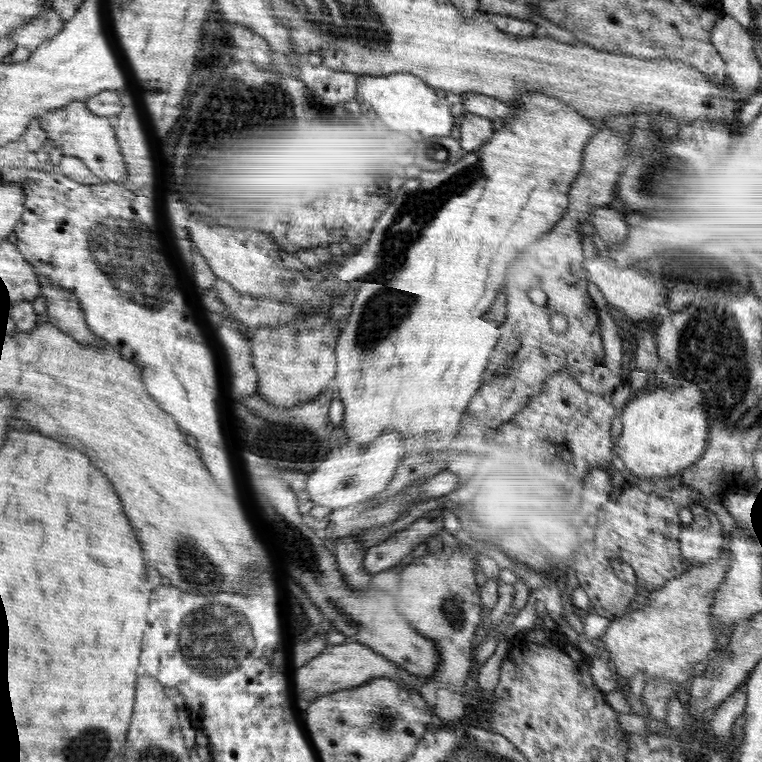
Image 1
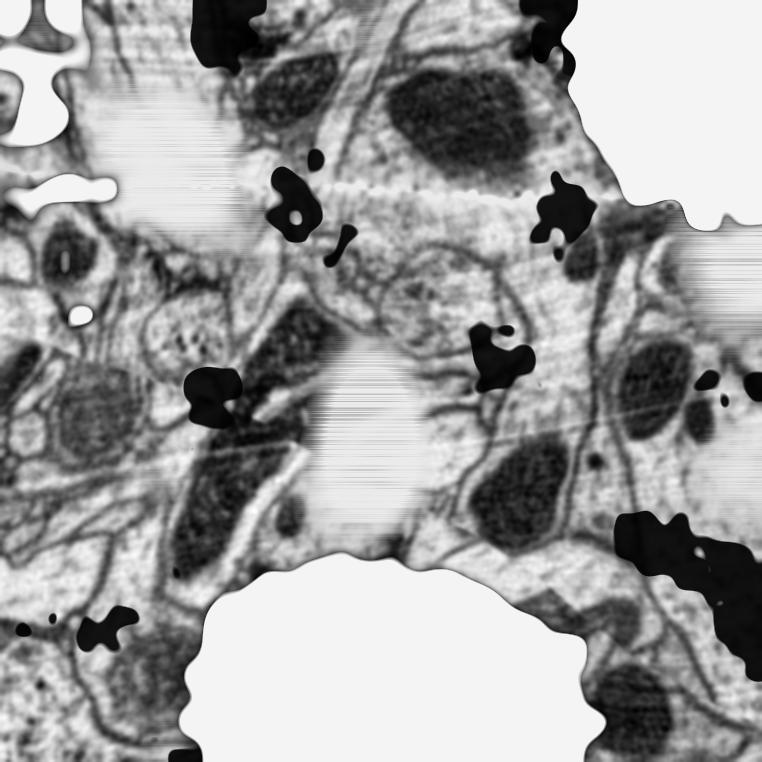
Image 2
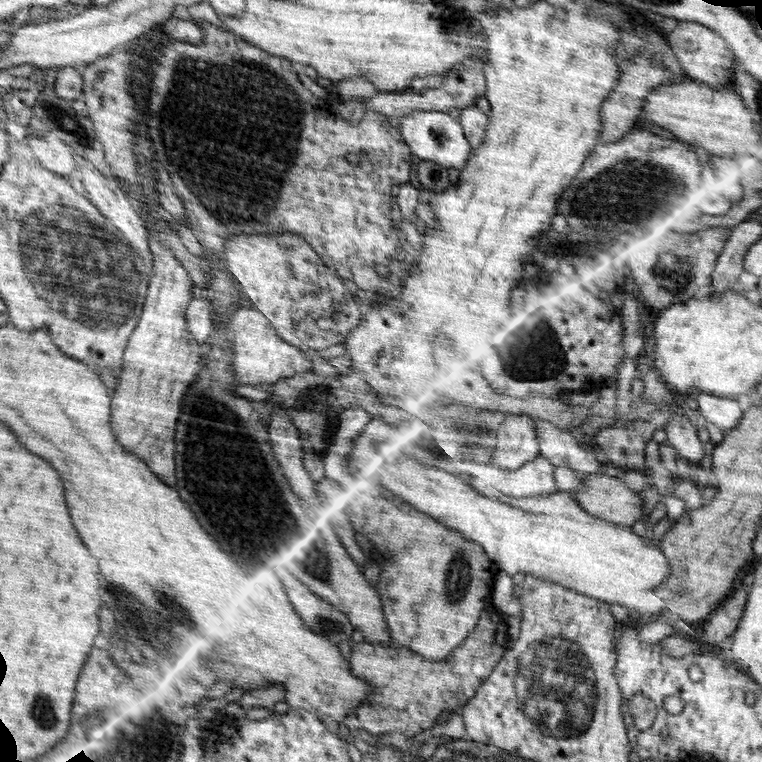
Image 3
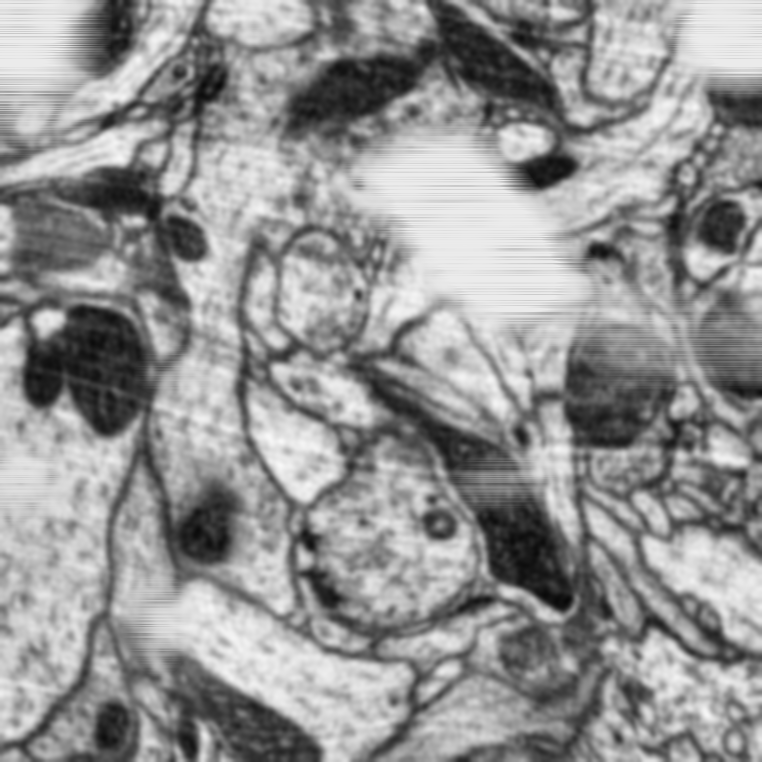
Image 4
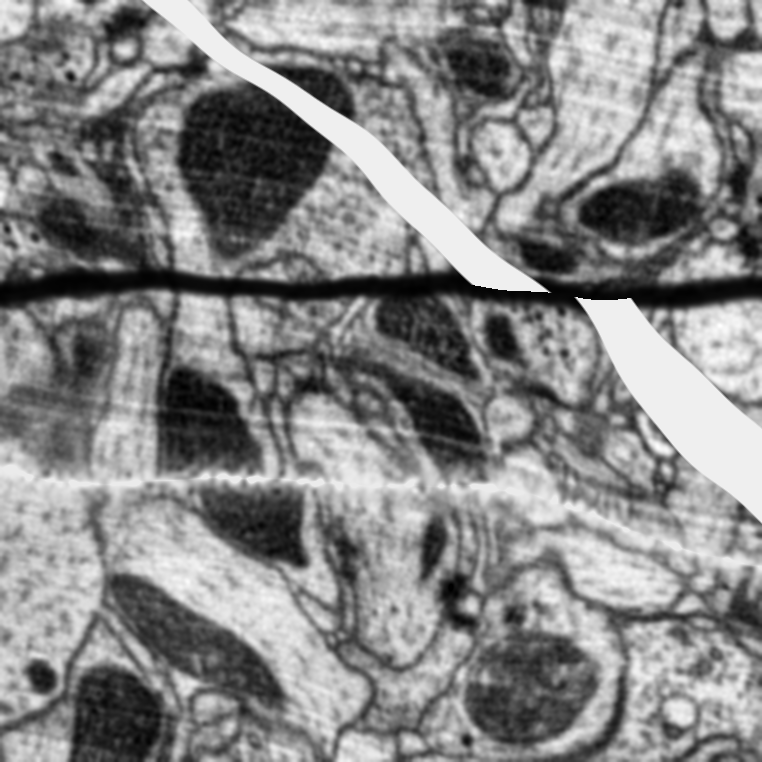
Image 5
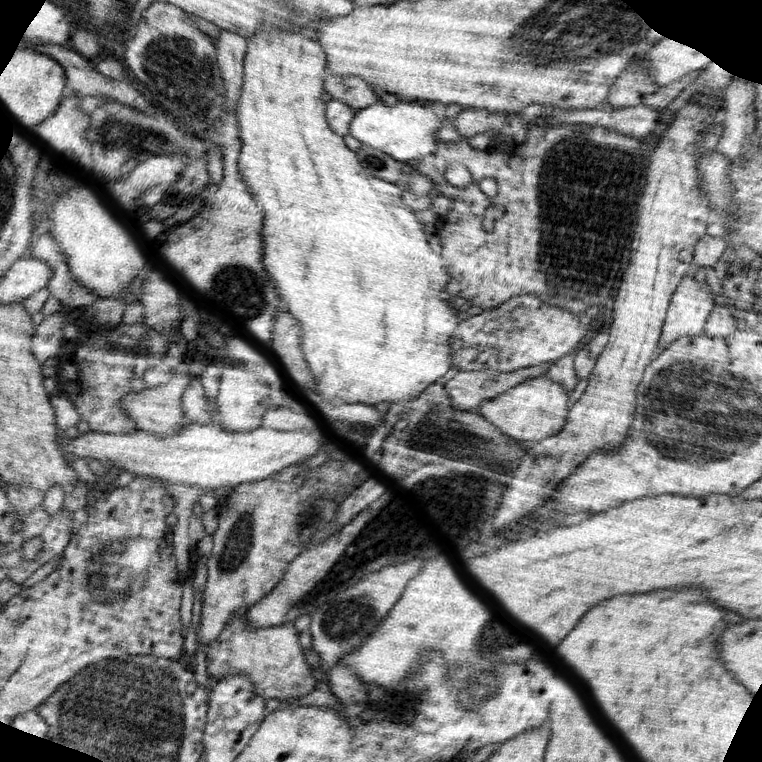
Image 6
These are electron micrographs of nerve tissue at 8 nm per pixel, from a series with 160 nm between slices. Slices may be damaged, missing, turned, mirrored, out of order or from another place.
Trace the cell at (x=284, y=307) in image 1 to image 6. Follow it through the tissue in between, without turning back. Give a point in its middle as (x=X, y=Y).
(x=562, y=371)

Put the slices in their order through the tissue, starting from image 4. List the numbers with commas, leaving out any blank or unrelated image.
4, 2, 5, 3, 6, 1

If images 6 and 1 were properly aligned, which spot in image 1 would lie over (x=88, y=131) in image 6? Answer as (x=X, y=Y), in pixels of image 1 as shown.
(x=718, y=281)

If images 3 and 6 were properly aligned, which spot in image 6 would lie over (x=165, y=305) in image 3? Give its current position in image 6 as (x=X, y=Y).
(x=616, y=403)

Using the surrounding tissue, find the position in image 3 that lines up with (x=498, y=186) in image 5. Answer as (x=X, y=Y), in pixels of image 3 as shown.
(x=461, y=179)

